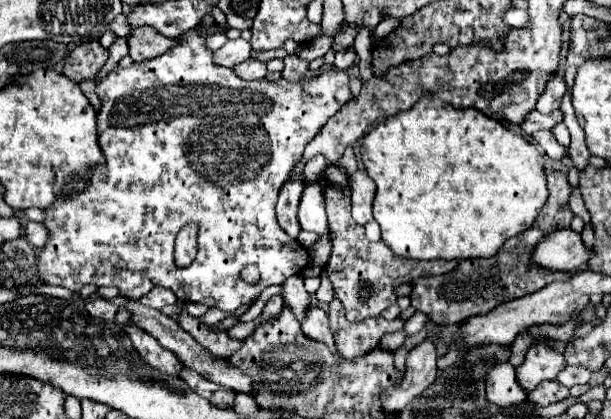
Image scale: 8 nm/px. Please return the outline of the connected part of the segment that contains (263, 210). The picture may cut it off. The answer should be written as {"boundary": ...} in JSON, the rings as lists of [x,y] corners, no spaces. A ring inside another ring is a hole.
{"boundary":[[[195,28],[195,30],[187,32],[187,36],[183,36],[181,46],[173,48],[171,52],[165,52],[163,56],[145,60],[141,64],[133,64],[129,68],[117,66],[101,84],[97,84],[97,96],[103,102],[103,108],[97,114],[97,132],[99,132],[99,148],[103,152],[105,164],[97,164],[97,166],[89,168],[87,178],[85,178],[87,186],[81,192],[73,192],[73,194],[63,192],[61,196],[57,196],[57,200],[49,208],[45,208],[43,224],[49,232],[49,238],[47,238],[45,246],[41,248],[37,262],[39,262],[39,274],[47,284],[63,286],[63,288],[71,290],[73,294],[79,294],[79,290],[87,284],[115,286],[115,288],[119,288],[119,292],[123,296],[133,298],[133,300],[139,300],[153,286],[163,286],[163,288],[171,288],[175,292],[175,296],[183,302],[199,302],[209,308],[219,308],[223,312],[235,312],[237,308],[241,308],[241,306],[249,304],[253,298],[257,298],[263,288],[273,286],[273,284],[283,284],[289,276],[303,272],[303,268],[309,264],[311,258],[309,258],[307,248],[303,248],[295,238],[291,238],[279,226],[279,222],[275,218],[277,194],[279,194],[279,188],[289,178],[295,164],[301,160],[305,146],[315,138],[315,134],[323,128],[323,124],[345,102],[349,102],[353,98],[353,94],[349,90],[349,76],[345,72],[329,70],[319,76],[313,76],[311,80],[301,80],[301,82],[287,82],[283,78],[277,82],[267,82],[267,80],[245,82],[245,80],[239,80],[239,76],[235,76],[235,72],[231,68],[223,68],[213,62],[211,50],[205,48],[205,38],[197,36],[197,28]],[[187,222],[199,224],[199,236],[197,236],[199,248],[197,248],[197,256],[191,262],[191,266],[179,270],[179,268],[175,268],[175,262],[173,262],[173,244],[175,244],[177,232]],[[247,264],[259,266],[259,270],[261,270],[259,284],[247,284],[239,276],[243,266],[247,266]]]}

